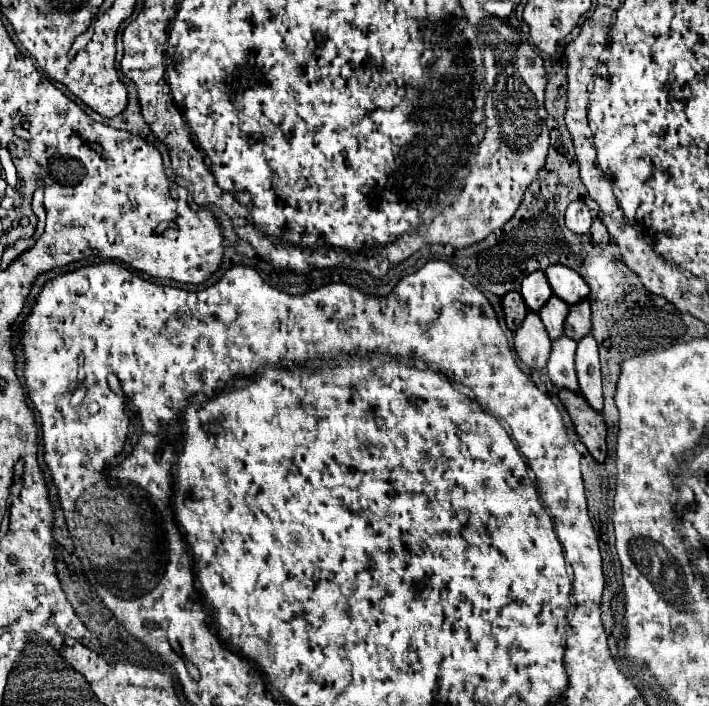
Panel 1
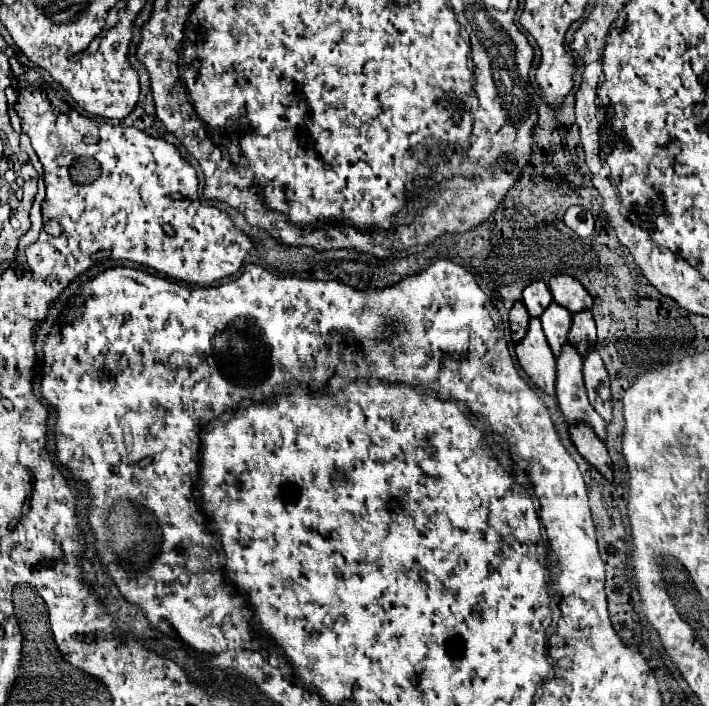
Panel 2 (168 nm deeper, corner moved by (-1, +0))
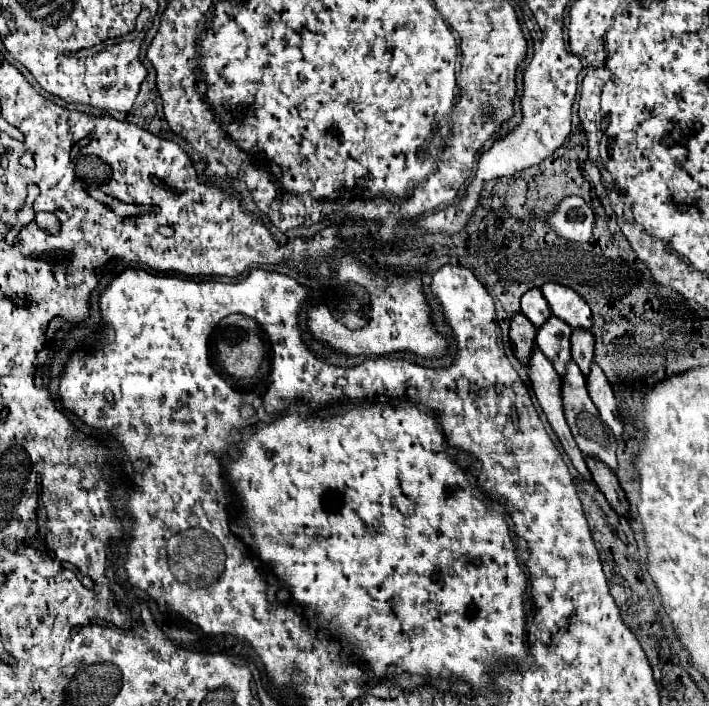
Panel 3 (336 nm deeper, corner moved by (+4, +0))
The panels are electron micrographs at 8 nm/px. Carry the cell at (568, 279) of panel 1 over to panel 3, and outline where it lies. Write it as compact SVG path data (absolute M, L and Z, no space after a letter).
M543 284L543 296L547 298L553 316L567 322L571 328L591 330L593 318L587 302L571 288L561 284Z

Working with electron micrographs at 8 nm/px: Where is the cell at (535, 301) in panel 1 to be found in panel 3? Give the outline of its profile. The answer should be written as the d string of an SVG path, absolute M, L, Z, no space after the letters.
M539 288L529 290L523 298L521 298L521 312L533 322L535 328L541 328L549 316L551 316L551 308L545 302L545 296L541 294Z

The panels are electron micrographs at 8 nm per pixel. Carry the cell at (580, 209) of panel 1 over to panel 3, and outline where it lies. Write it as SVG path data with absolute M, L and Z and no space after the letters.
M565 196L547 216L551 230L567 242L587 242L593 236L595 214L581 196Z

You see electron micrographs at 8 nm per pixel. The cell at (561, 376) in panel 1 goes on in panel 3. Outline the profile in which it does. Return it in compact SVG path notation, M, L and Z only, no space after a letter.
M569 362L567 364L567 374L563 378L563 406L565 406L565 418L567 418L567 424L573 432L573 438L579 446L579 450L583 452L583 456L593 456L597 460L601 460L607 468L611 468L613 472L617 470L617 456L615 456L615 450L617 450L617 440L615 436L607 430L607 426L601 422L599 418L599 410L595 408L595 404L591 402L589 394L587 394L587 382L585 382L585 376L581 374L579 366L575 362Z

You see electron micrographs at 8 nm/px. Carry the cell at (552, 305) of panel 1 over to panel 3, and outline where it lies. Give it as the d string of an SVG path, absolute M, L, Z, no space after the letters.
M551 316L539 330L537 330L537 348L549 358L557 374L563 378L567 364L571 360L571 326L559 320L557 316Z

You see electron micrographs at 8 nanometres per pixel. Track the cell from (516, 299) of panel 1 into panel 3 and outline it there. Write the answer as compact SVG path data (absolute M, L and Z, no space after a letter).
M521 312L515 314L511 320L509 338L511 338L513 354L517 356L517 360L523 366L529 366L529 358L531 358L531 352L535 346L535 336L537 336L537 328Z

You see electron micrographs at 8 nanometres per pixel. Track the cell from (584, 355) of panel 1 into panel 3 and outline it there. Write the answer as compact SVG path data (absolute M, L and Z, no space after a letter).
M595 362L591 366L591 374L587 376L587 390L589 390L593 404L597 406L599 414L601 414L601 420L611 428L611 432L617 440L623 438L625 424L623 424L623 418L619 416L619 408L617 408L615 396L613 396L613 390L611 390L603 370Z

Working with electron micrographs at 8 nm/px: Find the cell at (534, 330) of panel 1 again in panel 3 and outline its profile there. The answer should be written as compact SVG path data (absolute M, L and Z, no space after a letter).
M533 348L533 356L531 356L531 366L529 366L529 378L533 384L533 392L543 408L543 412L547 414L547 420L551 424L551 428L555 430L559 442L563 444L563 450L567 452L567 456L571 458L573 466L577 468L577 472L585 478L591 480L591 472L585 464L585 458L581 454L581 450L577 448L571 430L565 422L563 416L563 404L561 404L561 378L557 376L557 372L553 370L553 364L541 354L539 348Z

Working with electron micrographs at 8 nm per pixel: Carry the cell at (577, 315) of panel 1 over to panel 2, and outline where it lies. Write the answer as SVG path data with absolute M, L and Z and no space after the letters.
M582 310L572 314L572 328L568 334L568 342L584 356L596 344L596 326L590 310Z

